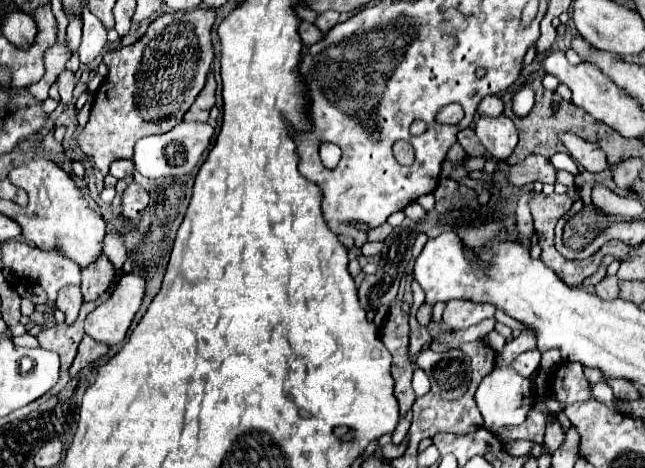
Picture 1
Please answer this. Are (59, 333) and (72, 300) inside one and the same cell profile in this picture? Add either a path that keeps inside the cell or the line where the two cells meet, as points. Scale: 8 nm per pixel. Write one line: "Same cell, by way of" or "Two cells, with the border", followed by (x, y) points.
Two cells, with the border (65, 322), (69, 325), (73, 325), (75, 323), (75, 321), (78, 319), (79, 311), (81, 310), (82, 304), (85, 301)

